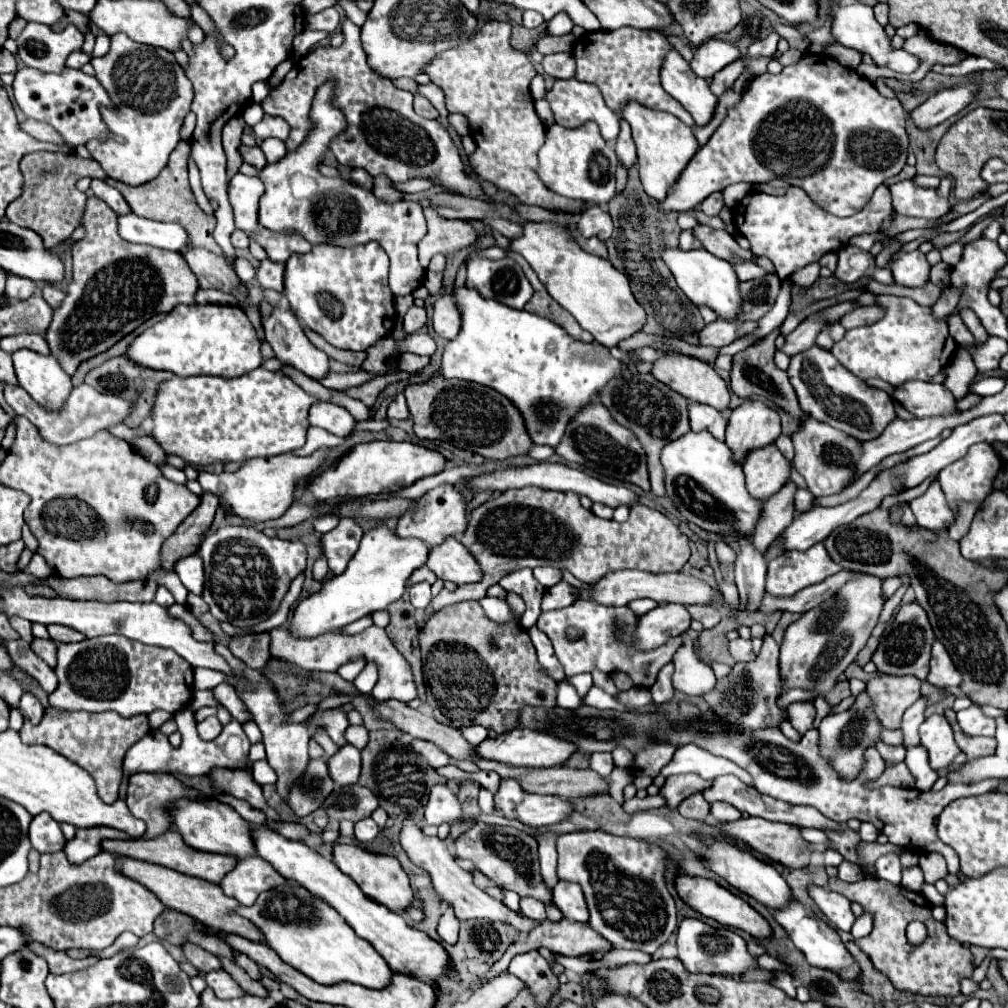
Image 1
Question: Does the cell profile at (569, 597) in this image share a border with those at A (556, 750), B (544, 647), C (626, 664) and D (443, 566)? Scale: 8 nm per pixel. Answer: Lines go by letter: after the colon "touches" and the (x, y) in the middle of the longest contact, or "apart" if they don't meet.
A: apart
B: apart
C: touches (561, 608)
D: apart

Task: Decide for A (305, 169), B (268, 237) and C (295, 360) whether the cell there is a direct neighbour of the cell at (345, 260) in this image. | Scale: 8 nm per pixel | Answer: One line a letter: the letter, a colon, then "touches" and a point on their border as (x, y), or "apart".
A: touches (361, 244)
B: touches (299, 254)
C: touches (296, 317)

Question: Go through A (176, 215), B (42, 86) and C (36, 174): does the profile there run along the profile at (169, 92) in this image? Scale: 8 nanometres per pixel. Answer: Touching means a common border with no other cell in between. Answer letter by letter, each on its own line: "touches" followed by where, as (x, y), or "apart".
A: touches (151, 178)
B: touches (102, 115)
C: touches (100, 166)

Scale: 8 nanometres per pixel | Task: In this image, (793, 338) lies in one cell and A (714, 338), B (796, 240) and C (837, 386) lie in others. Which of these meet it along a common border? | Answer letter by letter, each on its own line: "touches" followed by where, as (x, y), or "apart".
A: apart
B: apart
C: touches (803, 350)

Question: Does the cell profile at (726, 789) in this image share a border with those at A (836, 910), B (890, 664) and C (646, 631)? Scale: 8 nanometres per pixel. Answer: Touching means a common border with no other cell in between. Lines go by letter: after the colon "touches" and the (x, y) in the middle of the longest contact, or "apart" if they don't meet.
A: apart
B: apart
C: apart

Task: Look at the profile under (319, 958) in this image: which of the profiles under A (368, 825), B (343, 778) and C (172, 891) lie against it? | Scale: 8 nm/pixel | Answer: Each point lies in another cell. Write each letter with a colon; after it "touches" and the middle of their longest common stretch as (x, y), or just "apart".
A: apart
B: apart
C: touches (248, 921)

